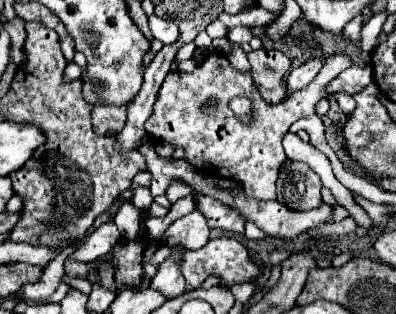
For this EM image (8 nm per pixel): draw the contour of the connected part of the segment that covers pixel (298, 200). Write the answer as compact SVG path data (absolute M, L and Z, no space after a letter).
M301 161L285 165L277 179L277 201L293 211L309 211L321 205L321 179Z

